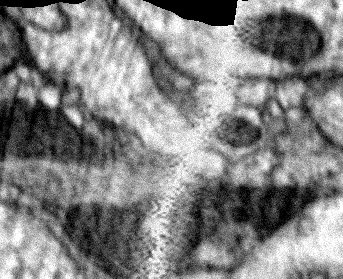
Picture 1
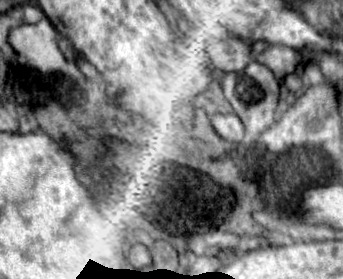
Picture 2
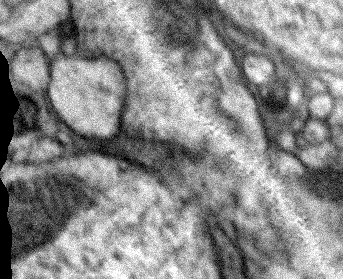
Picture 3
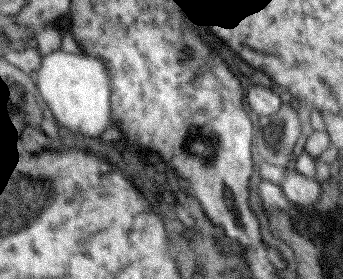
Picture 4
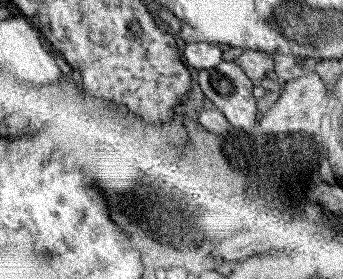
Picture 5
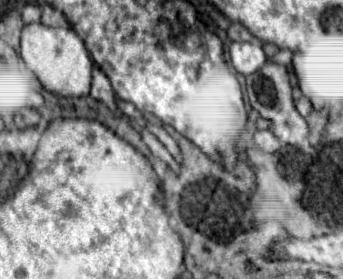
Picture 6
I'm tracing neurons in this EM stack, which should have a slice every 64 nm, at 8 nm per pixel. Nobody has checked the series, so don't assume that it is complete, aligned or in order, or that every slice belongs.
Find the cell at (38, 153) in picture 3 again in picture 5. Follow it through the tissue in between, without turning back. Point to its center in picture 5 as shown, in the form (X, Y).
(12, 125)

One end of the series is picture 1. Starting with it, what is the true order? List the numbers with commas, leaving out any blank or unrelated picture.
1, 2, 5, 6, 4, 3

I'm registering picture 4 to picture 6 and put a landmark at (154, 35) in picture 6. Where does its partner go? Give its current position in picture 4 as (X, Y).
(175, 75)

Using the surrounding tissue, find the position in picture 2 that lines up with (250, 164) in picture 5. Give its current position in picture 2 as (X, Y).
(268, 176)

